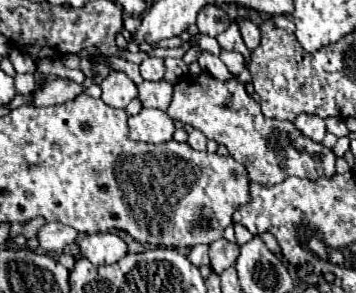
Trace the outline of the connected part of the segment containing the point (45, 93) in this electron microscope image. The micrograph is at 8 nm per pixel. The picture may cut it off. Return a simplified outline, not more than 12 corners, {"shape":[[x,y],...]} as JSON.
{"shape":[[48,79],[32,105],[58,105],[84,93],[70,79]]}

